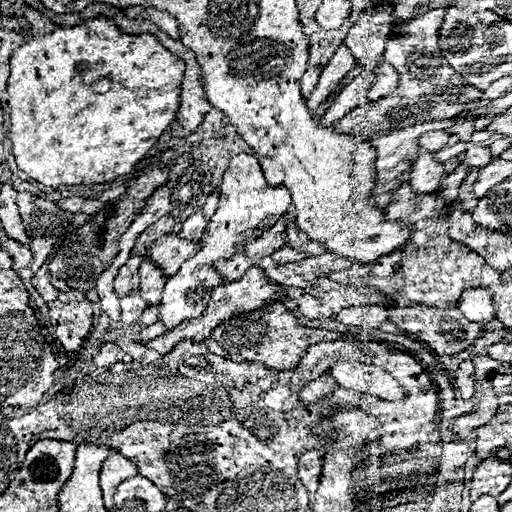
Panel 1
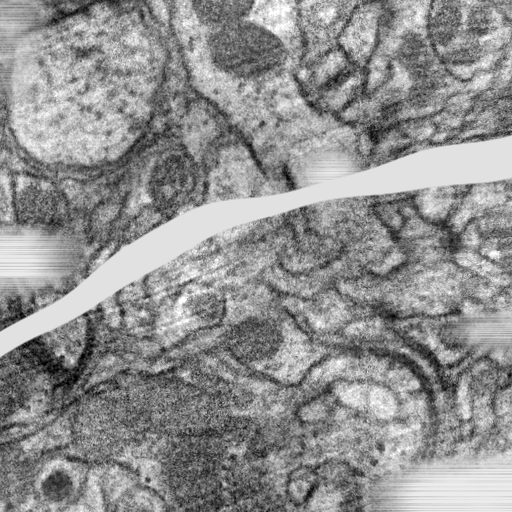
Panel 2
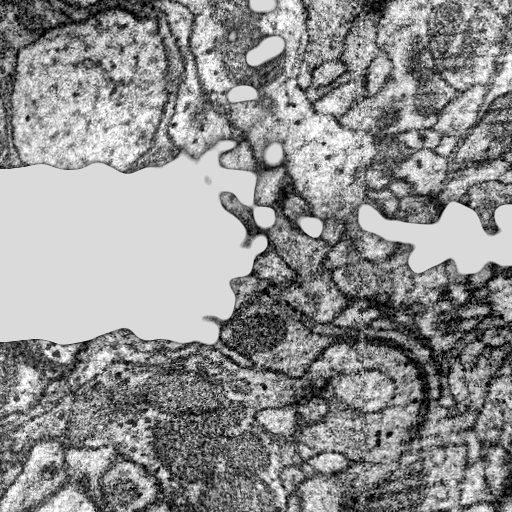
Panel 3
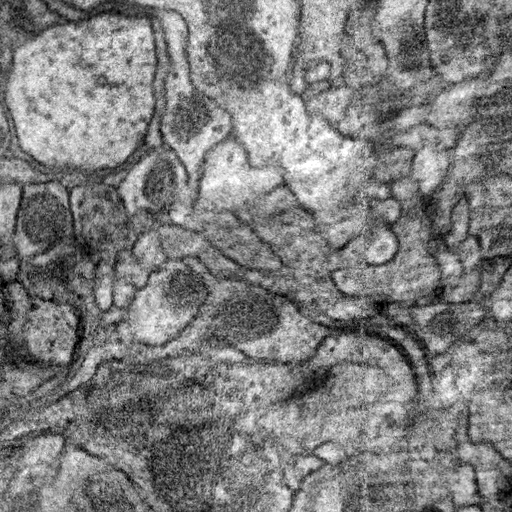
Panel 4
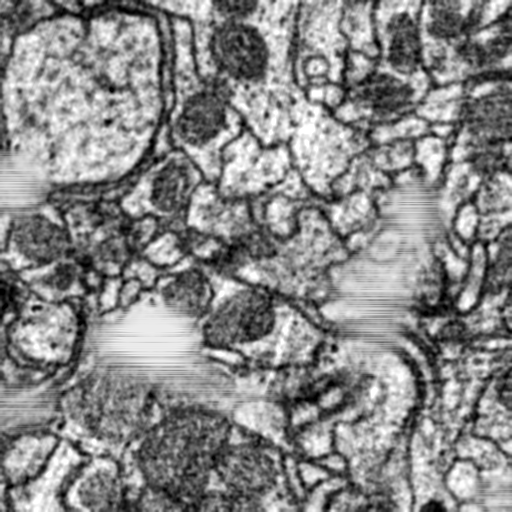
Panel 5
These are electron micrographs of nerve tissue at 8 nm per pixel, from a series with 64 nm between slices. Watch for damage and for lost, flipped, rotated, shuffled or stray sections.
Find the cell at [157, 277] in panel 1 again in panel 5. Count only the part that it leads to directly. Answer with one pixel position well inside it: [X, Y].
[166, 251]

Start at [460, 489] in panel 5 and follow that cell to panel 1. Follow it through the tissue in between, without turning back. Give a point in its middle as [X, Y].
[492, 476]

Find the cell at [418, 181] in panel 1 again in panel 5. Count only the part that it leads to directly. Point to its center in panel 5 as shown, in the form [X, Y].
[431, 152]

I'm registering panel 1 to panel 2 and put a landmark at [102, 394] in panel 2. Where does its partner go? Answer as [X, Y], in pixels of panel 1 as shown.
[97, 379]

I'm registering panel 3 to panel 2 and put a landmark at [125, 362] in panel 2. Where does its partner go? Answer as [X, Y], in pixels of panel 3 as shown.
[126, 354]

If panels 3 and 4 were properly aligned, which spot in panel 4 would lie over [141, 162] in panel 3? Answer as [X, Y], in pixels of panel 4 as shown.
[137, 156]

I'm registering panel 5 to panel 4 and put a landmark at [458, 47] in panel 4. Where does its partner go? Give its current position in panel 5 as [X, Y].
[452, 50]

